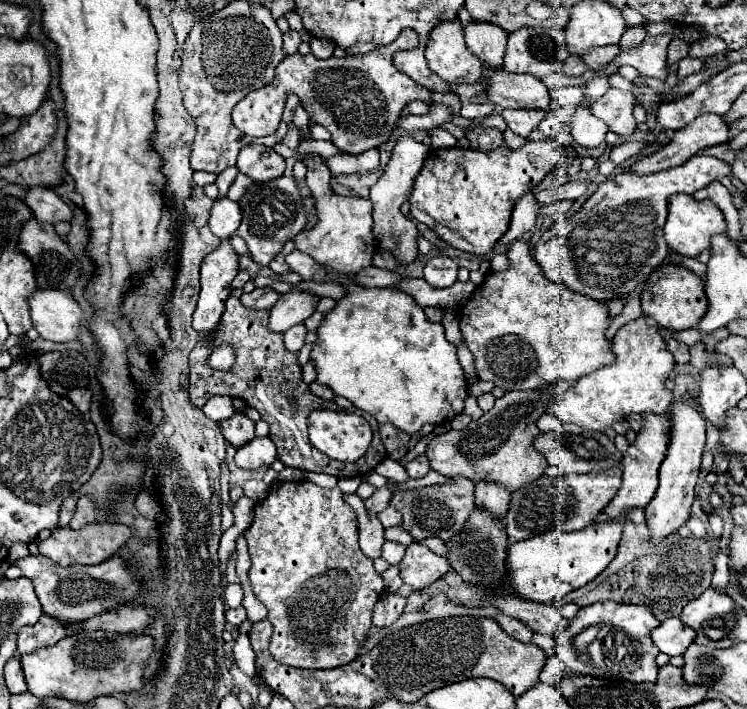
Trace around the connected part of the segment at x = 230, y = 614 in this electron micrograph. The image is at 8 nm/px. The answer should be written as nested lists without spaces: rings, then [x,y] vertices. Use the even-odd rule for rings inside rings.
[[[239,607],[239,609],[227,609],[225,611],[225,617],[231,625],[241,625],[245,619],[247,619],[247,613],[245,613],[245,607]]]

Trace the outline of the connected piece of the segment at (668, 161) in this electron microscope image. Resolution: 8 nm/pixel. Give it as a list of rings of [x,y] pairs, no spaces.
[[[703,113],[699,119],[695,119],[693,123],[689,123],[687,127],[679,129],[673,133],[671,141],[661,147],[659,151],[655,151],[653,155],[647,155],[639,161],[635,161],[629,171],[631,173],[637,173],[637,175],[651,175],[655,171],[665,171],[665,169],[671,169],[671,167],[677,167],[677,165],[683,165],[685,161],[689,161],[693,155],[701,153],[703,149],[711,147],[711,145],[719,145],[719,143],[727,143],[731,139],[731,127],[723,123],[723,119],[719,115],[713,115],[713,113]]]

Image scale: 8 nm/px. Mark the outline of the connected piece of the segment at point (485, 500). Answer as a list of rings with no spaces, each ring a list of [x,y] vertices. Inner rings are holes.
[[[483,481],[475,487],[475,497],[477,507],[487,507],[491,513],[503,517],[507,513],[511,493],[507,493],[503,485],[491,485],[491,481]]]

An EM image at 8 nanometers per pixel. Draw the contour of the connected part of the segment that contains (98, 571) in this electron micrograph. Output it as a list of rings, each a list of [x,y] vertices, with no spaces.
[[[27,555],[25,559],[19,559],[15,565],[33,583],[35,593],[41,601],[41,609],[51,617],[59,617],[61,621],[85,621],[93,615],[99,615],[107,609],[131,601],[141,591],[139,583],[125,569],[125,563],[119,557],[111,557],[99,565],[61,567],[43,555]]]

